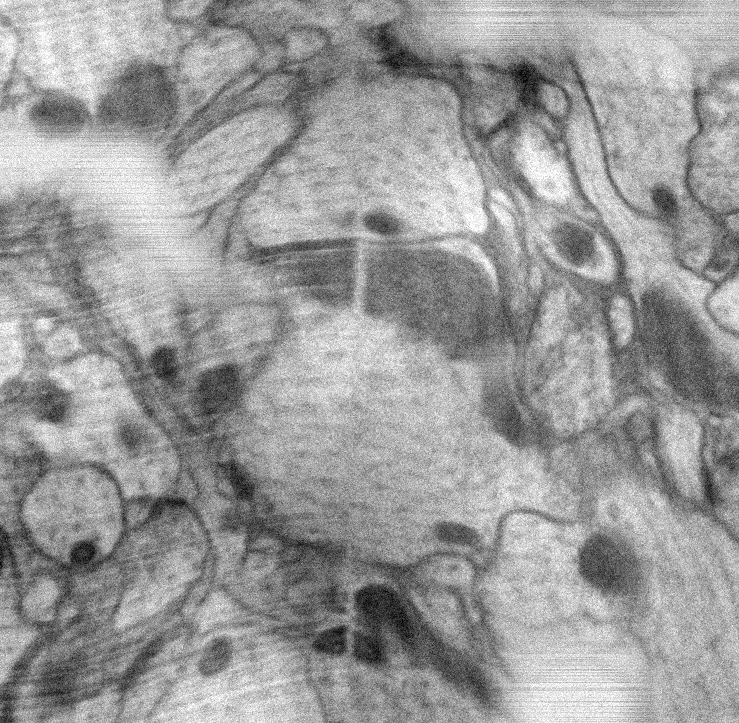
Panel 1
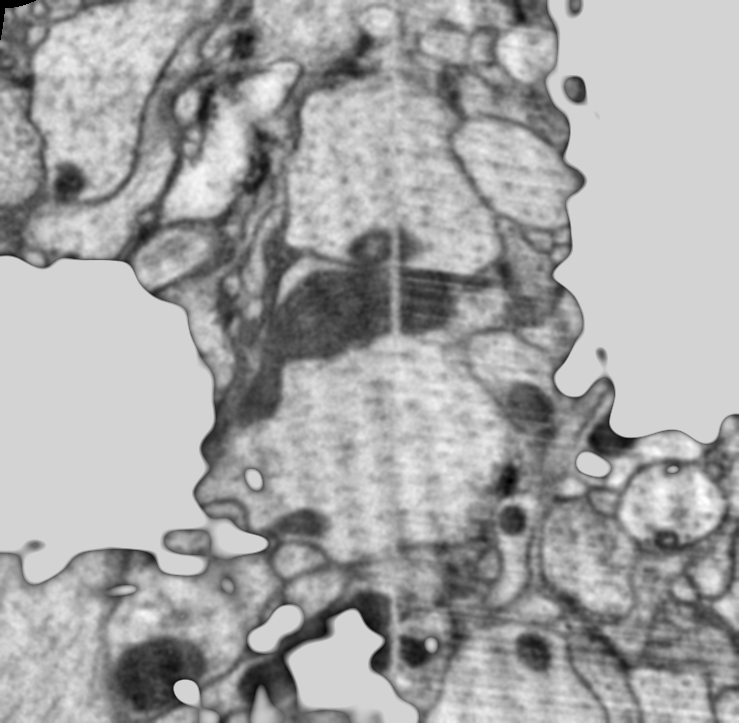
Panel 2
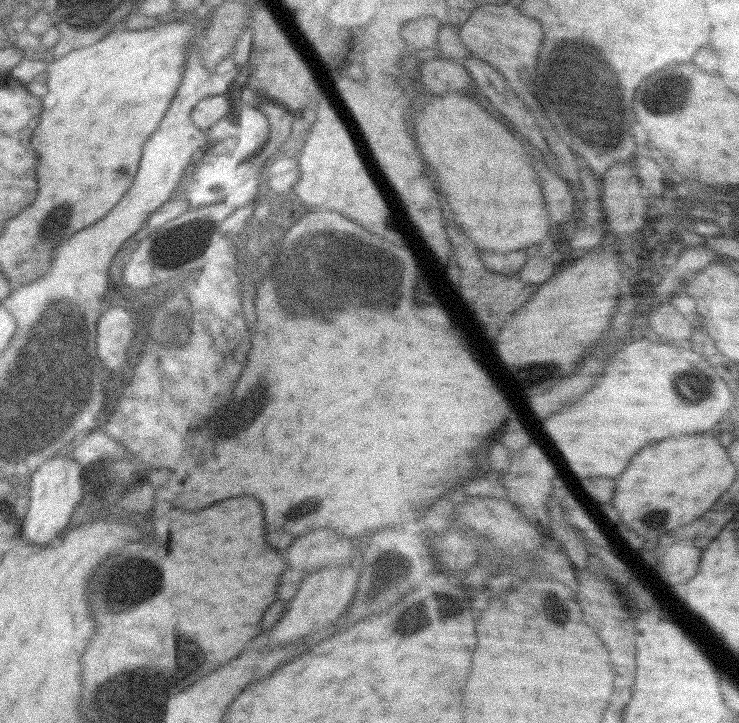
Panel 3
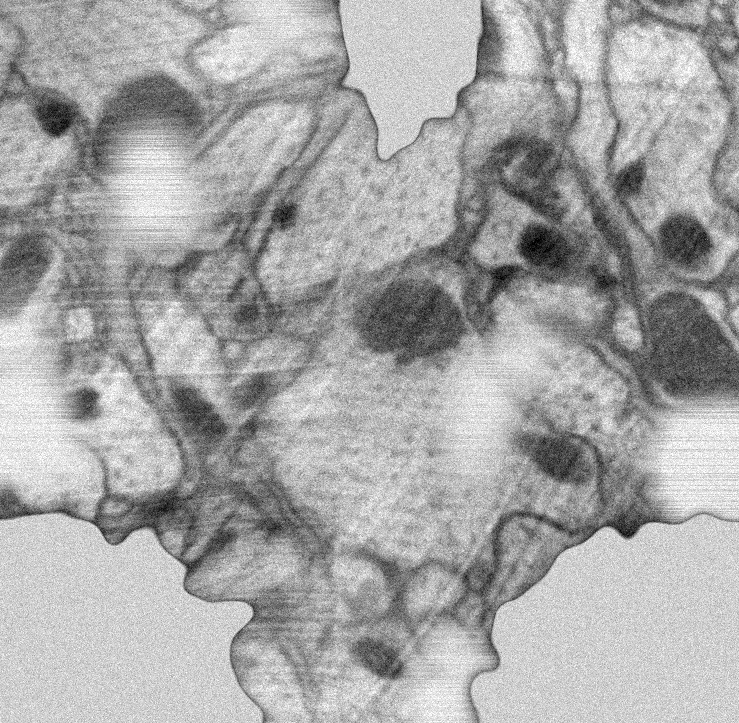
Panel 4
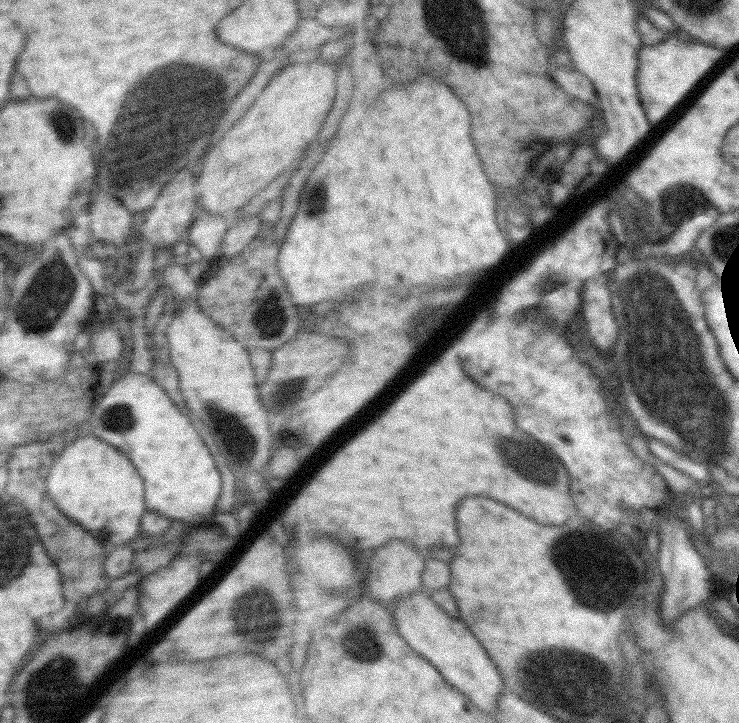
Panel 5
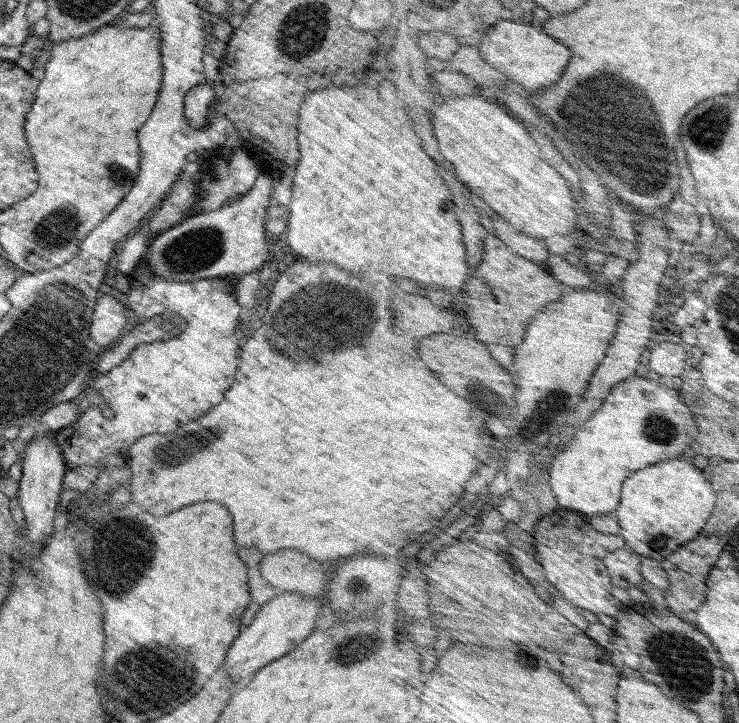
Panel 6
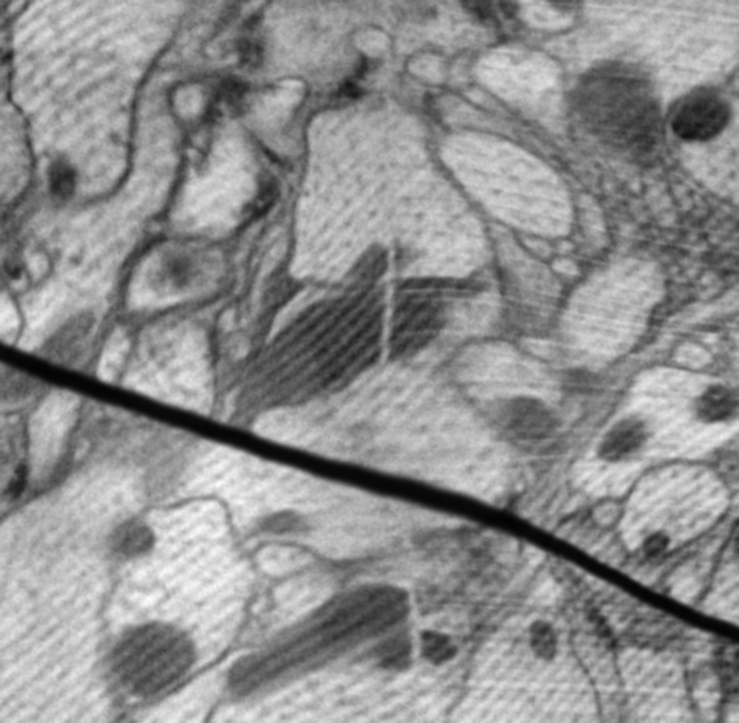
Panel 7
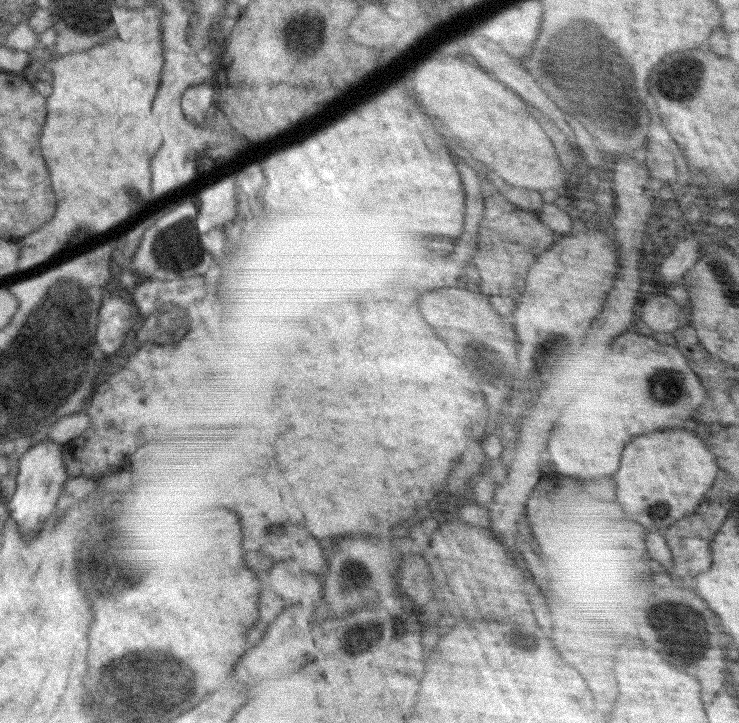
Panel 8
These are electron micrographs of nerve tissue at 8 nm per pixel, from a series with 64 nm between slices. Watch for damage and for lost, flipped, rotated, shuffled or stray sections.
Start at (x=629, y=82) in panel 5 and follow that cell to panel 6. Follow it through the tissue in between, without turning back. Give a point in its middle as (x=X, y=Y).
(x=35, y=359)

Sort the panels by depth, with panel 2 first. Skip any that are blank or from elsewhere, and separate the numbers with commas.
2, 7, 1, 3, 8, 6, 4, 5

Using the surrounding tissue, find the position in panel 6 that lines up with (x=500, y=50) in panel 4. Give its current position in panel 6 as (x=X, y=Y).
(x=273, y=51)

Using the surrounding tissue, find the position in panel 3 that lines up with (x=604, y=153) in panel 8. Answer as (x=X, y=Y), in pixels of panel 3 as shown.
(x=592, y=181)

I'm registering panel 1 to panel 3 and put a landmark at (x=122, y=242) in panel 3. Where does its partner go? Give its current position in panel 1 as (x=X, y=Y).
(x=613, y=234)

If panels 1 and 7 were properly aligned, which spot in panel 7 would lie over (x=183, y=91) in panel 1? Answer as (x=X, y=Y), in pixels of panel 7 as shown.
(x=552, y=102)

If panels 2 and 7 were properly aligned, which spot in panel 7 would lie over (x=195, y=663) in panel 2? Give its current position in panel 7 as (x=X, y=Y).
(x=188, y=650)

